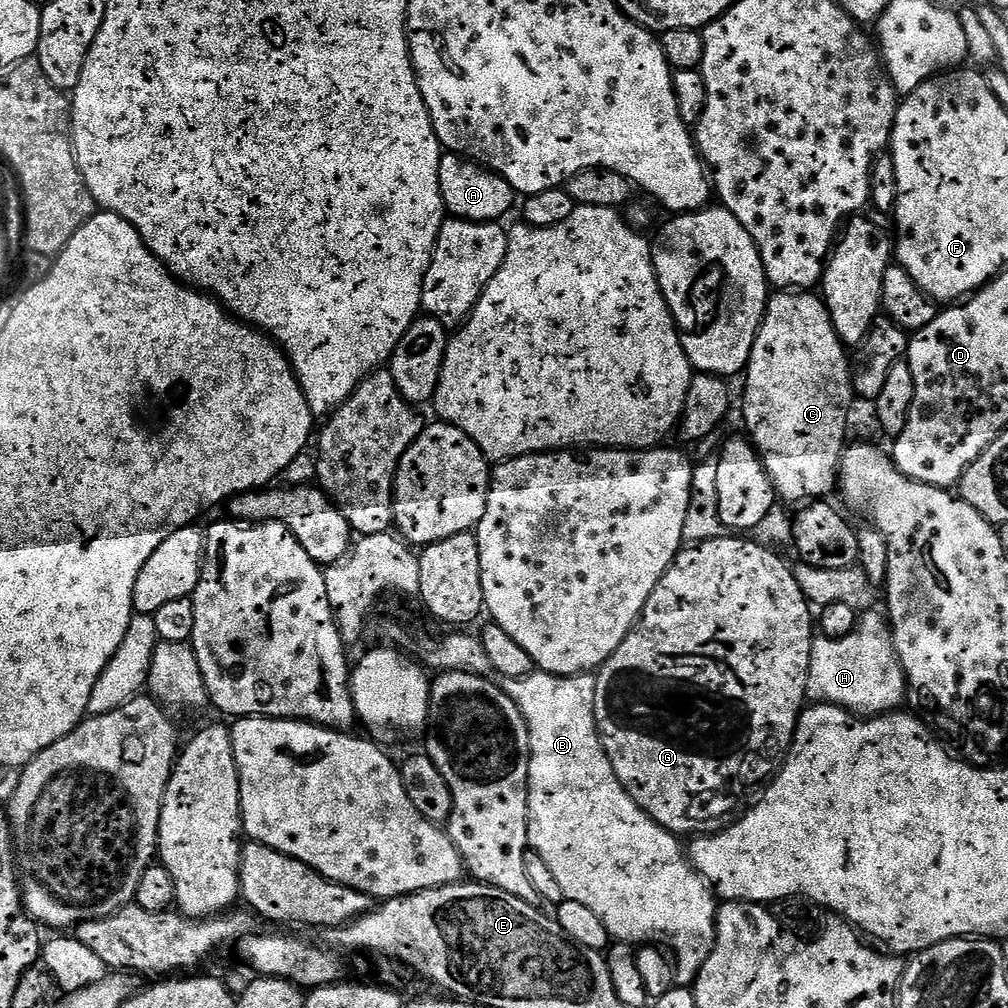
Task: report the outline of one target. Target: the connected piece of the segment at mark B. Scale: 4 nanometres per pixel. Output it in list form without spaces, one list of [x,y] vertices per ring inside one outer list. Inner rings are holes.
[[[533,670],[528,676],[522,678],[503,678],[502,687],[510,698],[522,710],[526,718],[526,726],[530,734],[530,774],[528,775],[528,846],[531,851],[538,853],[546,866],[554,874],[554,878],[562,885],[564,899],[582,902],[589,910],[594,910],[598,918],[606,926],[609,937],[613,941],[631,944],[633,946],[663,946],[670,951],[671,959],[674,961],[676,970],[676,984],[680,986],[695,985],[698,974],[710,958],[710,954],[716,945],[716,909],[718,907],[717,897],[714,895],[709,883],[692,866],[692,861],[680,849],[681,841],[672,833],[668,832],[658,822],[654,822],[645,812],[637,806],[634,798],[626,794],[622,782],[618,782],[618,774],[614,774],[614,766],[606,754],[606,750],[600,741],[600,731],[596,728],[596,711],[594,710],[594,698],[596,697],[596,676],[585,674],[582,676],[555,676],[549,672]]]

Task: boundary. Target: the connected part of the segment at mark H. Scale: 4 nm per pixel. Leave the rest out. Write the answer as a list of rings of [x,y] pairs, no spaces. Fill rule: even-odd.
[[[873,610],[863,613],[859,617],[856,629],[842,638],[835,640],[820,634],[813,639],[806,693],[809,701],[836,704],[840,708],[848,709],[849,712],[871,718],[897,711],[903,705],[900,703],[906,700],[908,695],[908,679],[904,676],[904,670],[895,650],[891,623],[883,611]]]

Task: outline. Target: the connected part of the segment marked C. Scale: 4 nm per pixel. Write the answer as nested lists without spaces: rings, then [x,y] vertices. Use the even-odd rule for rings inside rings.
[[[780,290],[768,297],[768,309],[764,311],[764,320],[760,323],[760,332],[752,347],[752,353],[748,359],[748,367],[743,373],[744,380],[744,424],[748,427],[747,435],[750,437],[753,448],[760,454],[760,460],[764,468],[770,474],[772,484],[776,488],[777,497],[788,504],[803,505],[805,502],[820,502],[838,488],[840,478],[840,459],[844,457],[844,450],[848,436],[848,415],[852,412],[852,369],[850,356],[846,351],[846,345],[840,341],[840,335],[834,330],[834,322],[830,318],[828,308],[819,295],[809,294],[804,290]]]

